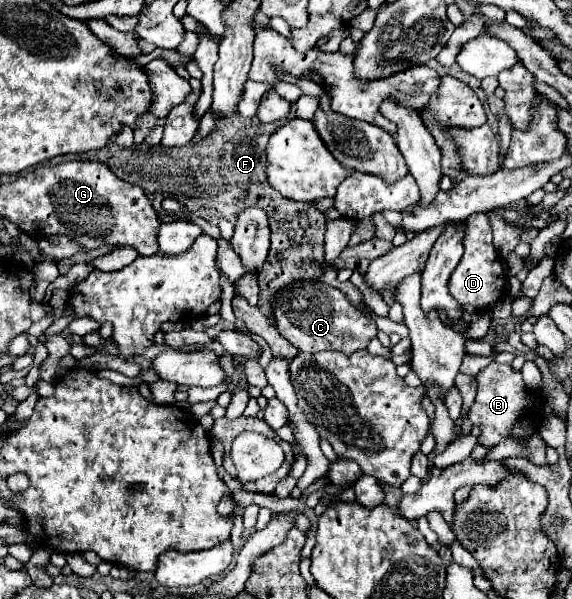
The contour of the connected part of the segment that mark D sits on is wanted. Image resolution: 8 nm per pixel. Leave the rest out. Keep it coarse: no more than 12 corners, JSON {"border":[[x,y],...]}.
{"border":[[488,214],[466,220],[450,294],[476,310],[506,292]]}

